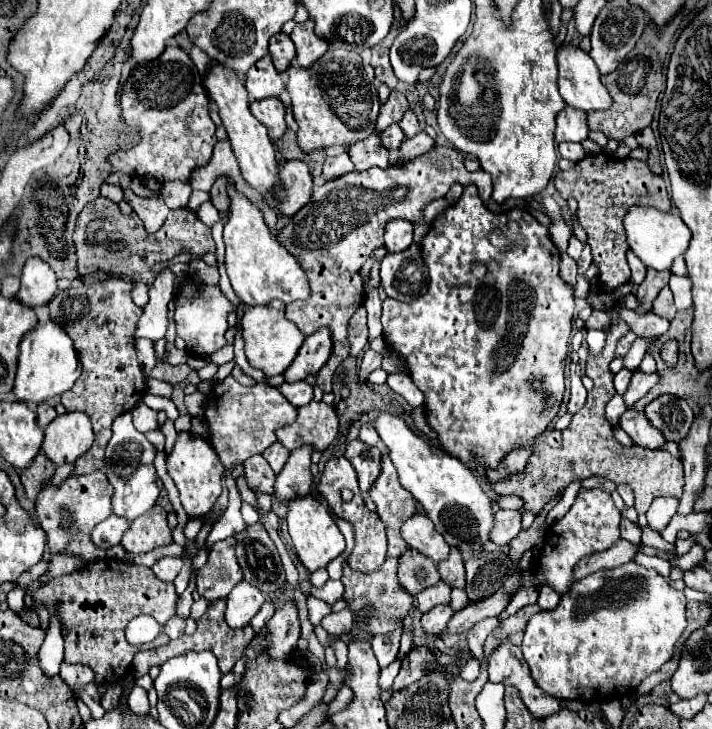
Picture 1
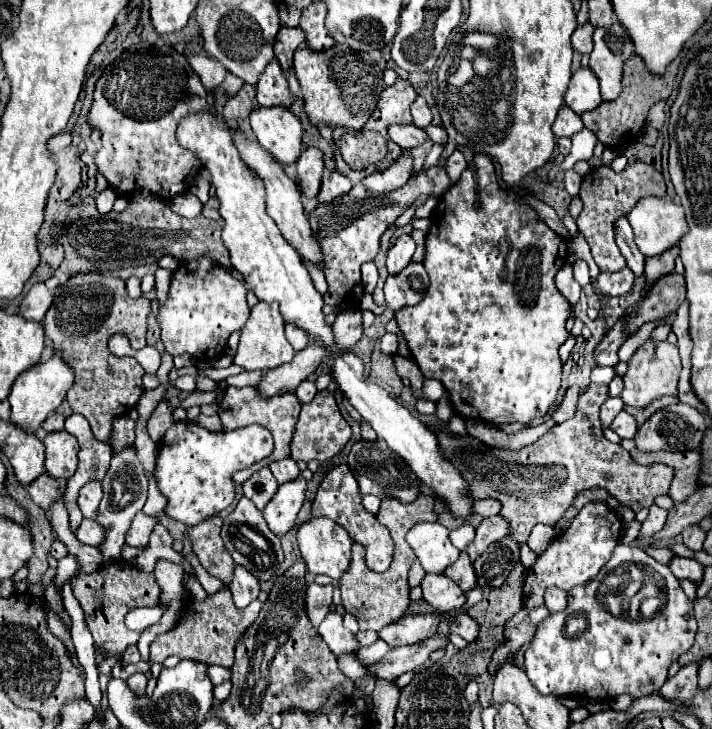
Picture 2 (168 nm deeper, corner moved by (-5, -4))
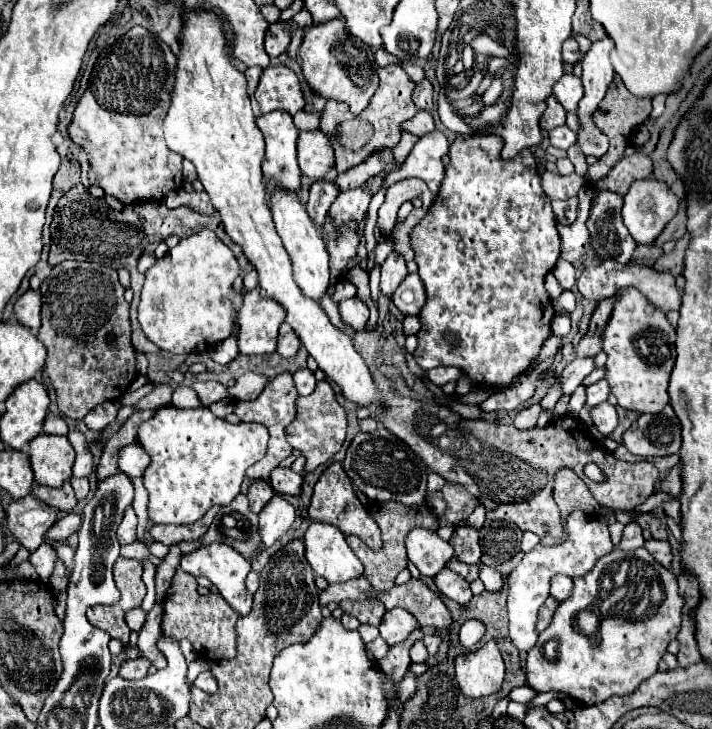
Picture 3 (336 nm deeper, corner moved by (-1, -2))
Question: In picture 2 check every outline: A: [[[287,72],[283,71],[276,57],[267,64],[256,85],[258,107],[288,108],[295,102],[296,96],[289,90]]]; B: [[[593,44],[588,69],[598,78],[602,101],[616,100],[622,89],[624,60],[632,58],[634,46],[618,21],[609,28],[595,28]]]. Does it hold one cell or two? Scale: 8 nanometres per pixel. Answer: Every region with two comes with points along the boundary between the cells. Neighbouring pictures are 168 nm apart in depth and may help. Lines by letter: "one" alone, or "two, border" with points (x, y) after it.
A: one
B: one

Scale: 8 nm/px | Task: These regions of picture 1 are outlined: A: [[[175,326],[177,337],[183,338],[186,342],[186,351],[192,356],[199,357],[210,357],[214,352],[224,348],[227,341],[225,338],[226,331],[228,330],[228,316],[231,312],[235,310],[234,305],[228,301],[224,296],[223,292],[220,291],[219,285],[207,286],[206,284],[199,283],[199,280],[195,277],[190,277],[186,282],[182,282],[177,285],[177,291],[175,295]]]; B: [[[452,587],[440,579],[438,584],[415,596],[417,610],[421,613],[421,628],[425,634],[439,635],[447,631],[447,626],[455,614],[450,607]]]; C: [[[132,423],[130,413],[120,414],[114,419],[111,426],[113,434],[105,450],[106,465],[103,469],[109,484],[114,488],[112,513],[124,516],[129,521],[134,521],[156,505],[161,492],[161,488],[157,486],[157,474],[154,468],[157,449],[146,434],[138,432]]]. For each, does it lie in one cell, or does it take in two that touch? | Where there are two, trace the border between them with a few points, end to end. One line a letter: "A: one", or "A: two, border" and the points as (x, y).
A: one
B: two, border (448, 604), (435, 605), (430, 610), (421, 614)
C: one

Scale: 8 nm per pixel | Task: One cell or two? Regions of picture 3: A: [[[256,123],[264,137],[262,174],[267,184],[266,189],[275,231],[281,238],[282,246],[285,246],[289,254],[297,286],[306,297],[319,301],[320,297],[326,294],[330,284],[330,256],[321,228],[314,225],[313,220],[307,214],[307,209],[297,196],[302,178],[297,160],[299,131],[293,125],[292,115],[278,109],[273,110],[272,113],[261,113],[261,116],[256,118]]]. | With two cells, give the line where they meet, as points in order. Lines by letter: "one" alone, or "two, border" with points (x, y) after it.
A: two, border (296, 193), (279, 186), (275, 187), (269, 195)

